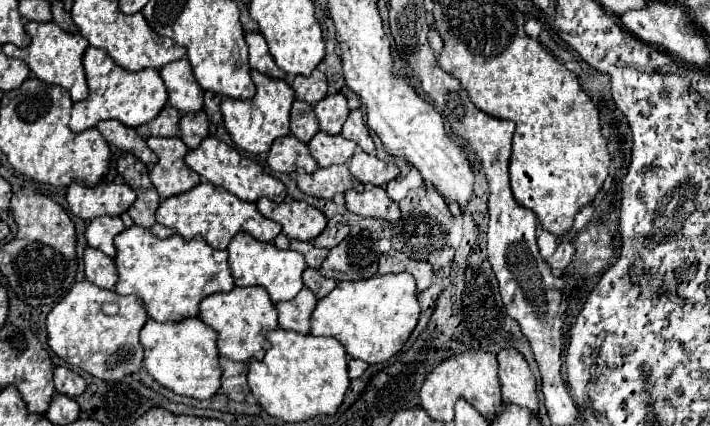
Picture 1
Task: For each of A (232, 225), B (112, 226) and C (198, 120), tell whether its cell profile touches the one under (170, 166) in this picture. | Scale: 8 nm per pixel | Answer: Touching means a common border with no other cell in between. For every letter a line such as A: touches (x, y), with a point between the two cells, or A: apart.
A: touches (182, 192)
B: apart
C: touches (184, 142)

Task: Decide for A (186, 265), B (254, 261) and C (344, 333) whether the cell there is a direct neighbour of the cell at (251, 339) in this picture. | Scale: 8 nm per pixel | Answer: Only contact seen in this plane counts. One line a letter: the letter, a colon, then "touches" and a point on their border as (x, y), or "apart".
A: touches (211, 294)
B: touches (260, 286)
C: apart

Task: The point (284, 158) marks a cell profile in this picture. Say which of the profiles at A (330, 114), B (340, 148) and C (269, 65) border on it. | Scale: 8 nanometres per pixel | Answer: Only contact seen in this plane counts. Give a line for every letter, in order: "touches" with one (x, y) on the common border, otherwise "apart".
A: apart
B: touches (312, 156)
C: apart

